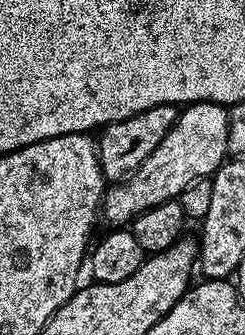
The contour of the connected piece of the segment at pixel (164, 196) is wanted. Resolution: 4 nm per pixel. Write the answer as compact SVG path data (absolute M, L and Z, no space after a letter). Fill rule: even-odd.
M199 101L185 106L179 112L178 122L171 127L168 135L164 135L164 139L160 139L160 147L156 147L156 151L152 151L152 155L148 155L148 159L144 159L144 163L138 166L129 177L111 184L107 188L102 199L101 216L107 217L111 221L109 223L111 226L125 226L127 223L133 222L134 218L139 217L144 211L165 201L175 200L184 191L184 187L188 187L193 181L213 177L216 170L228 157L229 118L227 106L217 105L214 101Z

